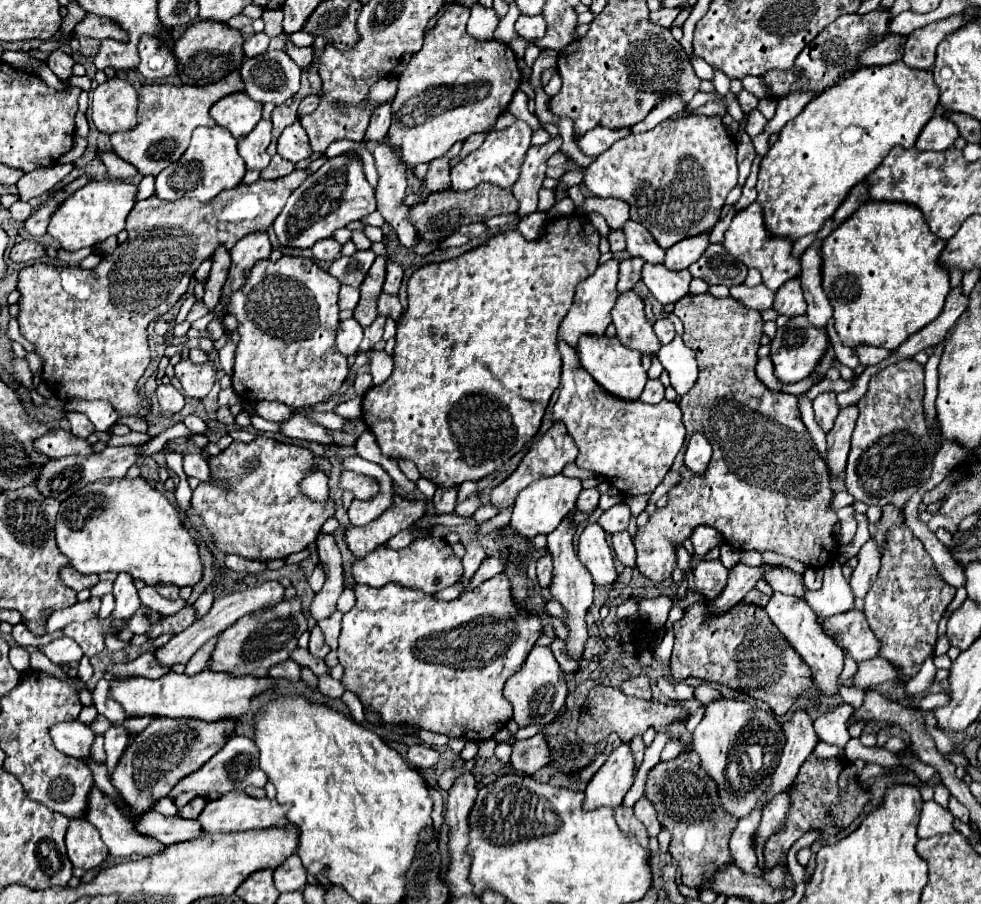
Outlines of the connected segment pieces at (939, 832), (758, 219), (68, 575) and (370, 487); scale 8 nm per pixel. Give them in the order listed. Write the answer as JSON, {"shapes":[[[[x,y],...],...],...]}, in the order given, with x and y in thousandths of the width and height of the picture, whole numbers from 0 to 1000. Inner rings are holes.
{"shapes":[[[[952,885],[942,887],[942,892],[954,892],[954,894],[940,894],[940,905],[936,912],[938,927],[950,927],[950,925],[962,925],[966,920],[977,920],[972,916],[972,900],[966,894],[960,894]]],[[[767,223],[762,230],[748,237],[742,254],[738,257],[738,274],[750,283],[750,288],[758,290],[762,296],[773,296],[777,303],[779,316],[791,323],[801,310],[815,303],[815,288],[805,281],[807,268],[799,263],[787,263],[779,252],[779,239],[773,223]]],[[[65,626],[61,631],[61,642],[73,650],[75,655],[82,655],[82,653],[88,653],[88,650],[94,650],[98,644],[100,644],[100,637],[94,635],[94,637],[86,637],[82,633],[77,633],[73,626]]],[[[349,522],[347,524],[347,540],[357,542],[365,553],[377,553],[385,546],[385,533],[377,527],[369,527],[363,522]]]]}

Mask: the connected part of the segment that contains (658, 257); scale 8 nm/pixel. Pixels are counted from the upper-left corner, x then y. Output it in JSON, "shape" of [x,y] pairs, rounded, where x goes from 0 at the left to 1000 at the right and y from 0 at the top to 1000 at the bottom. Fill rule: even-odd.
{"shape":[[[640,243],[636,248],[636,259],[638,259],[638,279],[642,283],[654,283],[659,290],[673,292],[677,288],[677,277],[665,265],[665,259],[654,248],[648,248],[646,243]]]}

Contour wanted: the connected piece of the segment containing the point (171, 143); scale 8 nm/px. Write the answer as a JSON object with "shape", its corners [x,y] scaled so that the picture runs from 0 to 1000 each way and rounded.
{"shape":[[[243,80],[212,95],[175,95],[175,93],[147,93],[141,111],[141,137],[130,146],[112,150],[114,168],[141,186],[143,192],[159,195],[163,188],[179,179],[192,164],[194,150],[202,139],[218,139],[212,126],[214,117],[224,108],[249,100]]]}

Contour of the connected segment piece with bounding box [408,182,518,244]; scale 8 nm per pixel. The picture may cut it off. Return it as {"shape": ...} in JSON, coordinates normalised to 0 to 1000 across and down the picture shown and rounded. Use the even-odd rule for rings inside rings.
{"shape":[[[493,201],[477,212],[461,212],[457,208],[453,212],[438,215],[432,223],[422,226],[416,232],[416,243],[422,248],[426,263],[440,270],[440,268],[451,268],[451,265],[459,263],[461,259],[465,259],[469,254],[469,250],[493,246],[493,243],[508,239],[508,237],[524,237],[526,232],[528,232],[528,221],[524,219],[520,208],[514,210],[510,206]]]}

